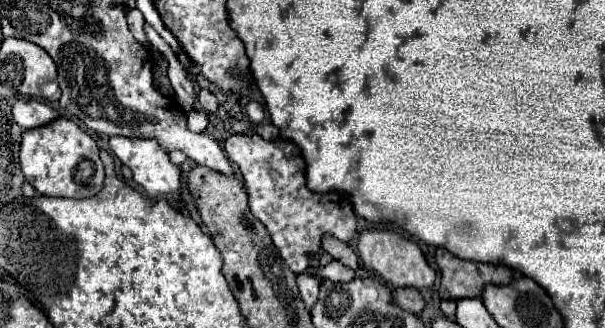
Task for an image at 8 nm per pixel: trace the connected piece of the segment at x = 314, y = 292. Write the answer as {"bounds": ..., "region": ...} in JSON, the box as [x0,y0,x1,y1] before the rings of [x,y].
{"bounds":[299,270,319,310],"region":[[[311,270],[299,274],[299,292],[307,310],[313,310],[317,296],[319,296],[319,280],[311,274]]]}

